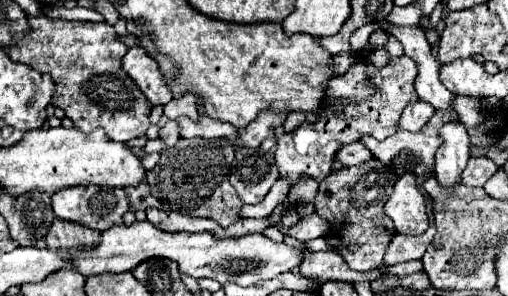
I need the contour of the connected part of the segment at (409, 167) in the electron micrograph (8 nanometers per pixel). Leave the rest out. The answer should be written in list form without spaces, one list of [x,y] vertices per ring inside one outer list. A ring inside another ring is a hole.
[[[439,110],[431,116],[431,120],[419,130],[419,132],[405,132],[405,130],[399,130],[395,132],[393,136],[389,136],[387,140],[383,142],[377,142],[375,138],[369,138],[369,136],[363,136],[361,142],[371,150],[371,154],[375,158],[379,158],[381,162],[385,162],[387,166],[393,168],[393,172],[397,176],[401,174],[415,174],[415,176],[423,176],[423,174],[431,174],[433,172],[433,162],[435,162],[435,152],[437,148],[441,146],[441,136],[439,136],[439,128],[445,124],[445,122],[459,120],[458,115],[455,112],[447,112],[447,110]]]

